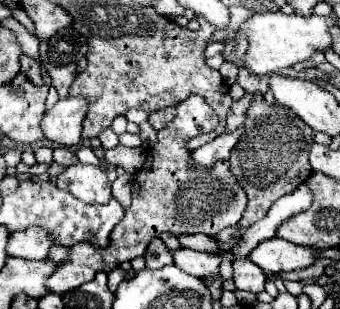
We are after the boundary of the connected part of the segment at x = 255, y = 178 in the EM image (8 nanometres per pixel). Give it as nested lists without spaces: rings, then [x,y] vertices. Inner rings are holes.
[[[260,93],[254,95],[244,127],[246,133],[240,137],[240,145],[232,149],[230,167],[248,195],[248,207],[240,219],[240,225],[250,227],[260,221],[264,209],[270,209],[278,197],[292,193],[296,185],[302,185],[310,177],[312,167],[308,165],[308,149],[314,143],[314,131],[308,129],[308,125],[304,125],[304,121],[300,121],[296,115],[288,113],[288,109],[268,105]]]

